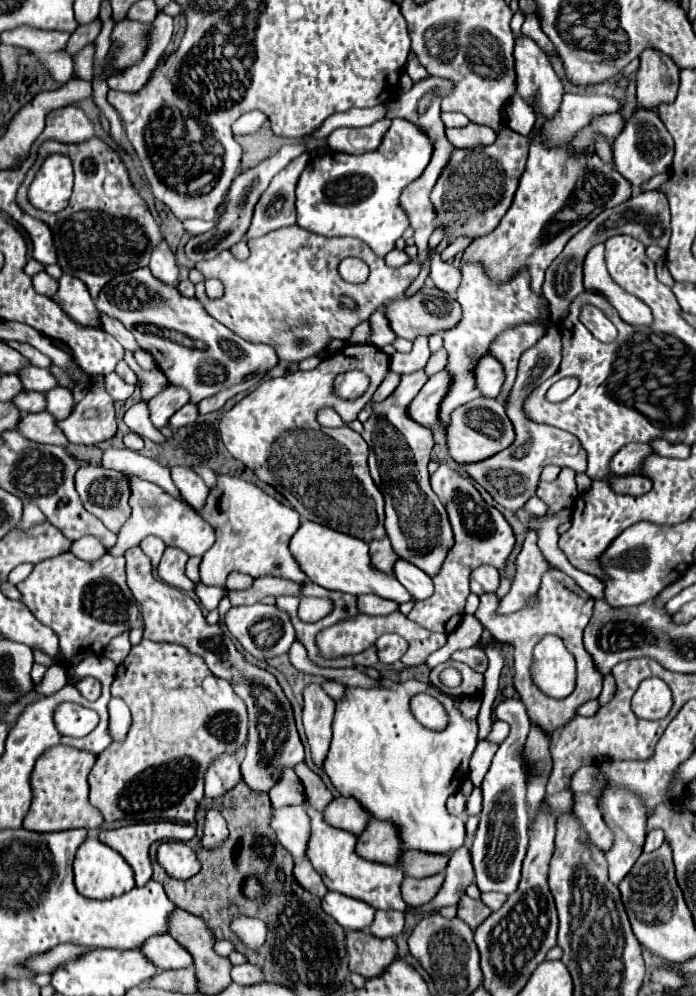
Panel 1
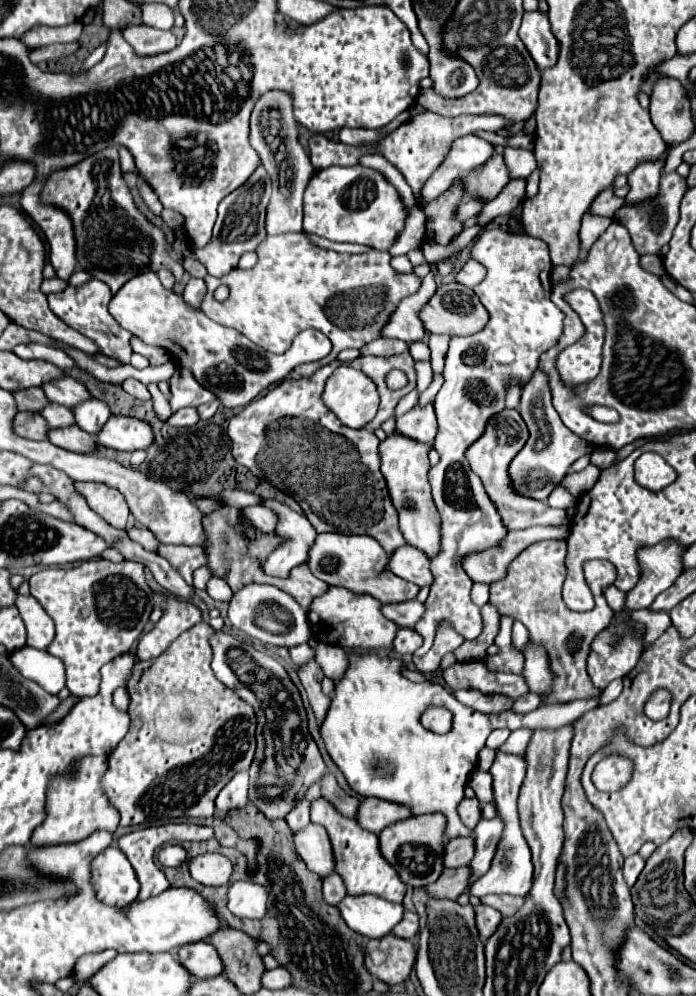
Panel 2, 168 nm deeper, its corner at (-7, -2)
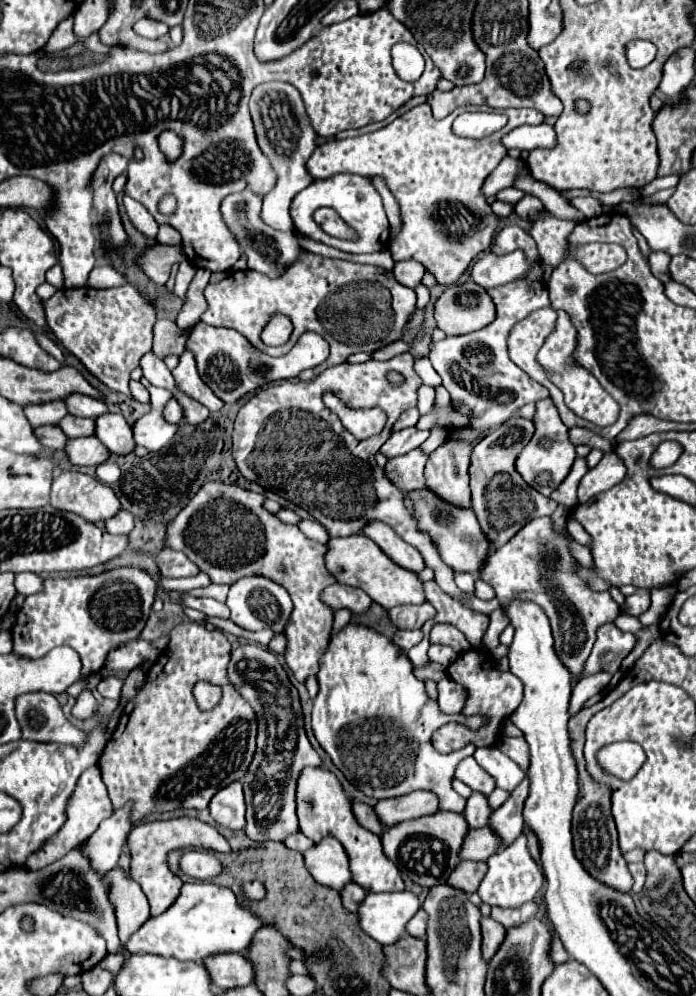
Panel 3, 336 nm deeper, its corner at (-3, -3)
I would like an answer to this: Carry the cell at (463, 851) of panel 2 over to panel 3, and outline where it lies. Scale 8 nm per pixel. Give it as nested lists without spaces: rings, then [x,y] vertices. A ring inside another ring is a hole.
[[[489,826],[469,830],[461,850],[459,850],[459,860],[473,860],[473,862],[487,862],[489,856],[497,852],[497,836],[489,832]]]

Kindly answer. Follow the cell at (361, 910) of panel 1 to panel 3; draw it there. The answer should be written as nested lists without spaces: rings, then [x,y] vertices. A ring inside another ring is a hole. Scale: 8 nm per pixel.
[[[411,892],[367,894],[357,908],[359,928],[379,944],[393,944],[405,936],[405,924],[419,910],[419,900]]]

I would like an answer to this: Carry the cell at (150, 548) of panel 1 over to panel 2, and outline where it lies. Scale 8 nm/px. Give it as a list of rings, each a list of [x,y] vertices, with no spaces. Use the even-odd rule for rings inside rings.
[[[127,527],[125,531],[127,531],[131,541],[141,543],[147,551],[155,551],[157,549],[157,539],[155,539],[155,535],[147,527],[131,527],[131,529]]]

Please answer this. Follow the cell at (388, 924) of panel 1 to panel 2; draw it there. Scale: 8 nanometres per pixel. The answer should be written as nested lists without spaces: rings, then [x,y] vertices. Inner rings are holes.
[[[405,911],[403,921],[393,929],[393,933],[397,937],[403,937],[403,939],[413,939],[419,933],[419,915],[411,913],[411,911]]]

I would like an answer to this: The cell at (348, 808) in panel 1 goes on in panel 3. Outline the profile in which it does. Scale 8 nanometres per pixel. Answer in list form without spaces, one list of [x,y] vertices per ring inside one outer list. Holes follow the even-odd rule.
[[[411,792],[409,796],[381,800],[375,806],[377,818],[383,826],[393,826],[405,820],[415,820],[425,814],[437,812],[437,796],[431,792]]]

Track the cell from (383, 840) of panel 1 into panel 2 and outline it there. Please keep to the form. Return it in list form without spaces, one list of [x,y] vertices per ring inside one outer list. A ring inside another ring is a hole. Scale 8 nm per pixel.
[[[441,813],[417,815],[403,821],[397,821],[385,827],[379,833],[381,853],[383,857],[397,869],[399,877],[411,887],[427,887],[429,883],[437,881],[443,873],[443,853],[445,853],[445,827],[447,819]]]

